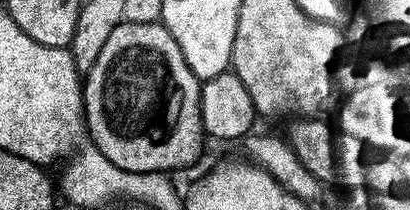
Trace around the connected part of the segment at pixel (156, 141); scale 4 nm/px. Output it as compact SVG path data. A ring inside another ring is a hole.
M122 21L112 28L112 36L104 43L96 64L84 75L82 104L86 129L90 138L116 164L116 168L143 174L144 172L175 172L190 166L202 150L202 117L200 116L200 80L188 68L180 46L161 21L152 24L132 24Z

